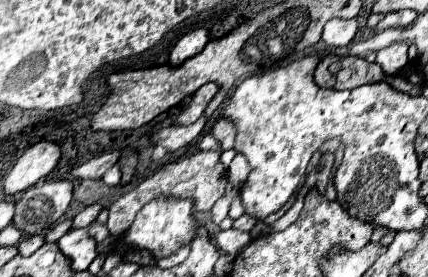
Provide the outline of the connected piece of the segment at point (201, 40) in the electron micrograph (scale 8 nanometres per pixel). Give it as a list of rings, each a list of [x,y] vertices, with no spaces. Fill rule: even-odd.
[[[194,29],[194,31],[186,33],[186,35],[174,45],[174,49],[172,49],[172,53],[170,53],[170,65],[176,67],[176,65],[184,63],[186,59],[198,55],[198,53],[206,47],[208,41],[210,41],[210,37],[208,37],[208,31],[206,31],[206,29]]]

